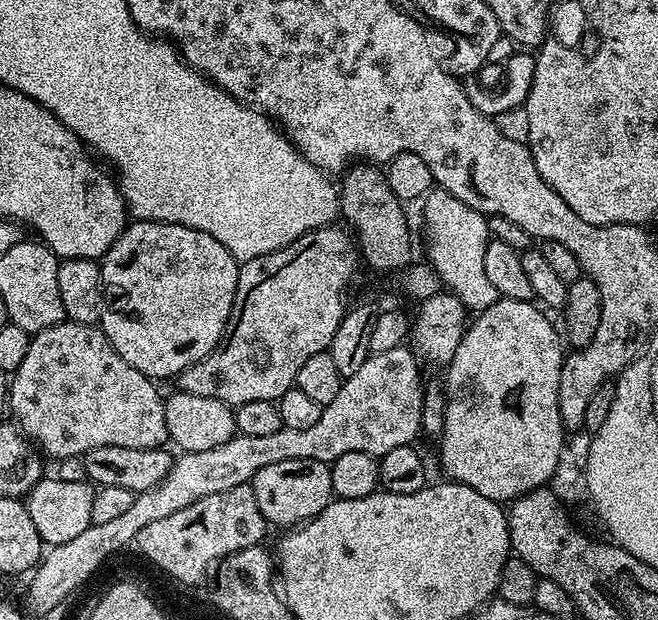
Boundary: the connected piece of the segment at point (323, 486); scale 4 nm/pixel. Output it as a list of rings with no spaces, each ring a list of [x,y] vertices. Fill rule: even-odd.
[[[317,460],[274,462],[274,466],[258,470],[250,483],[258,510],[262,510],[265,521],[269,525],[277,524],[280,530],[307,524],[334,499],[331,467]]]

